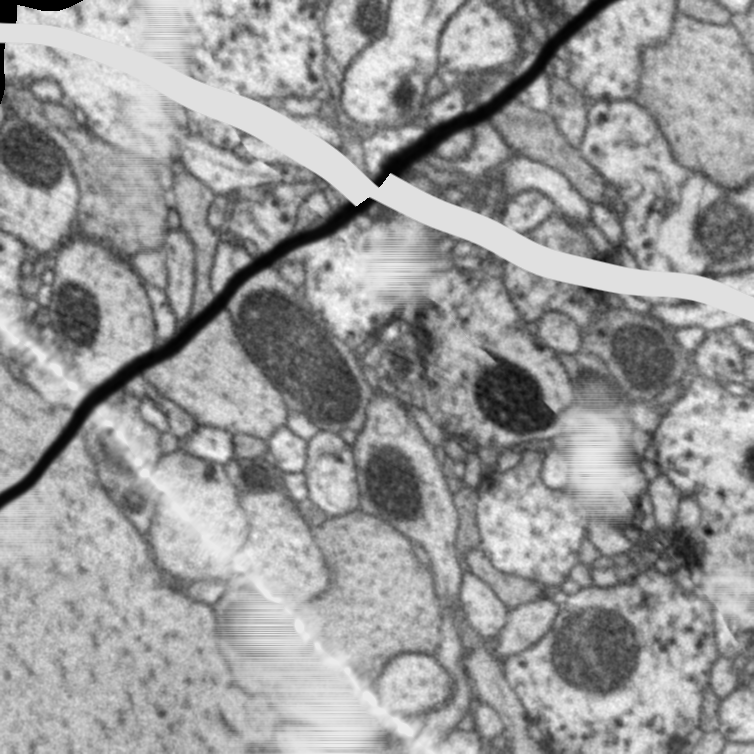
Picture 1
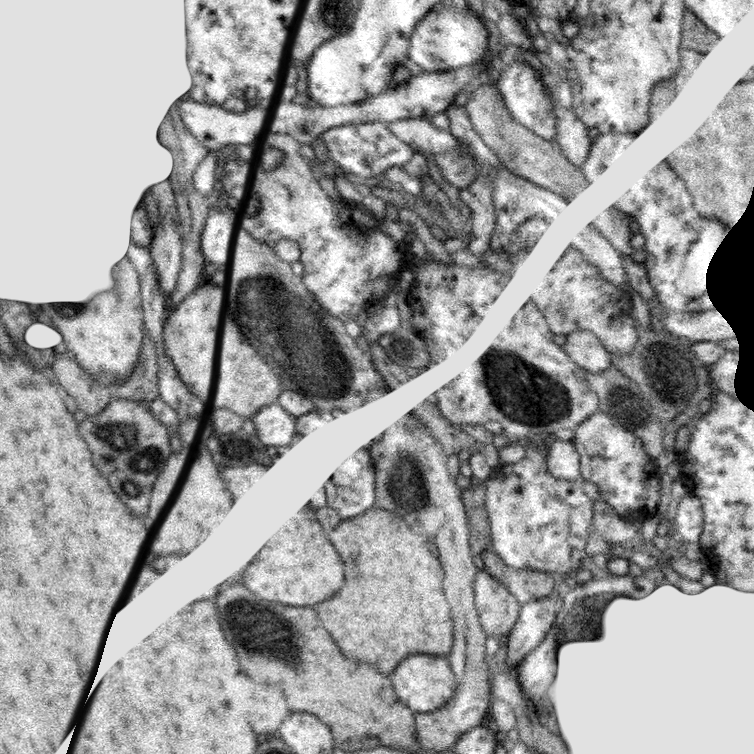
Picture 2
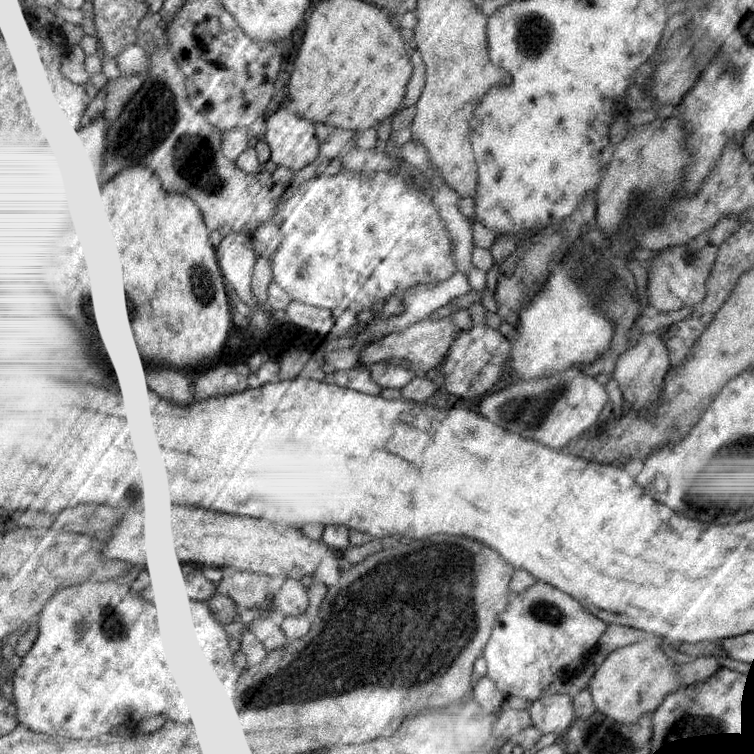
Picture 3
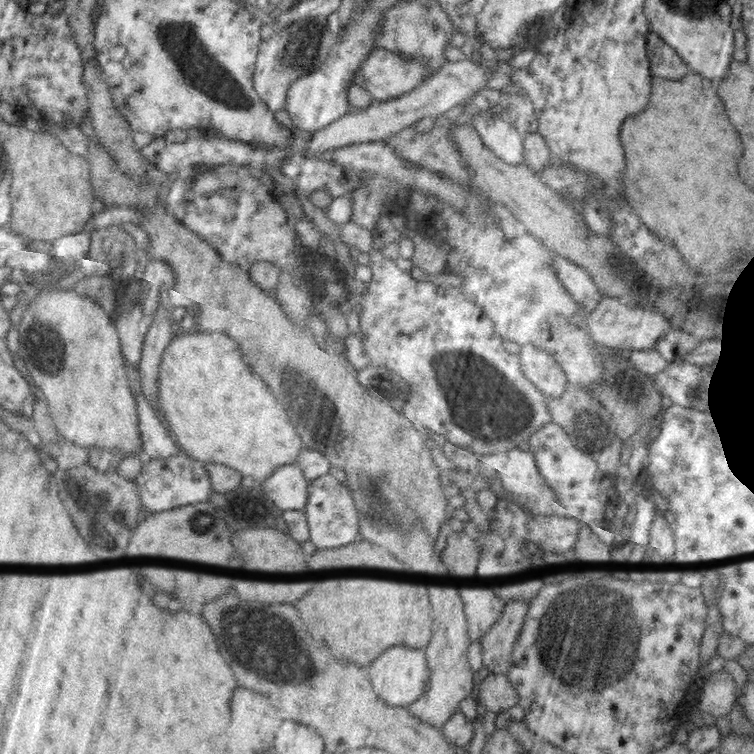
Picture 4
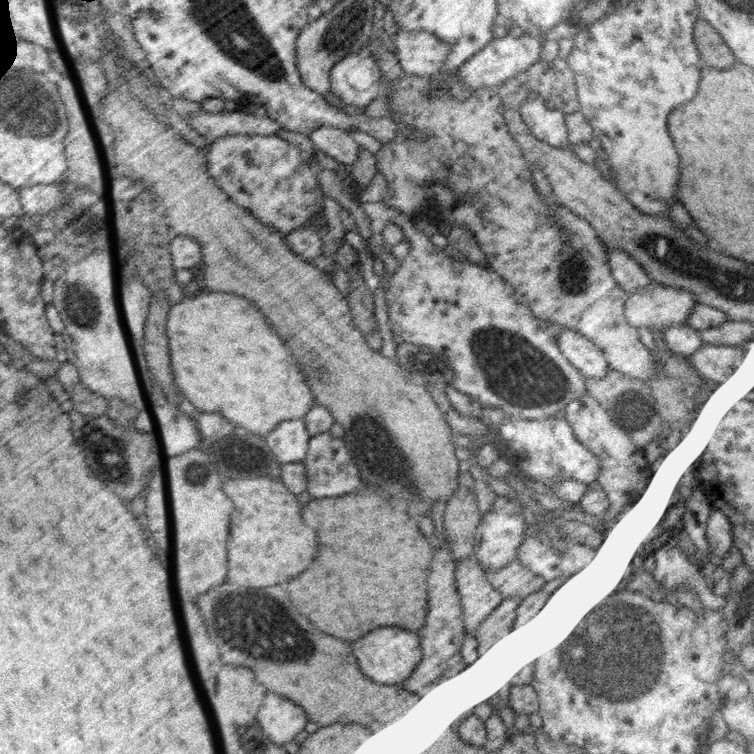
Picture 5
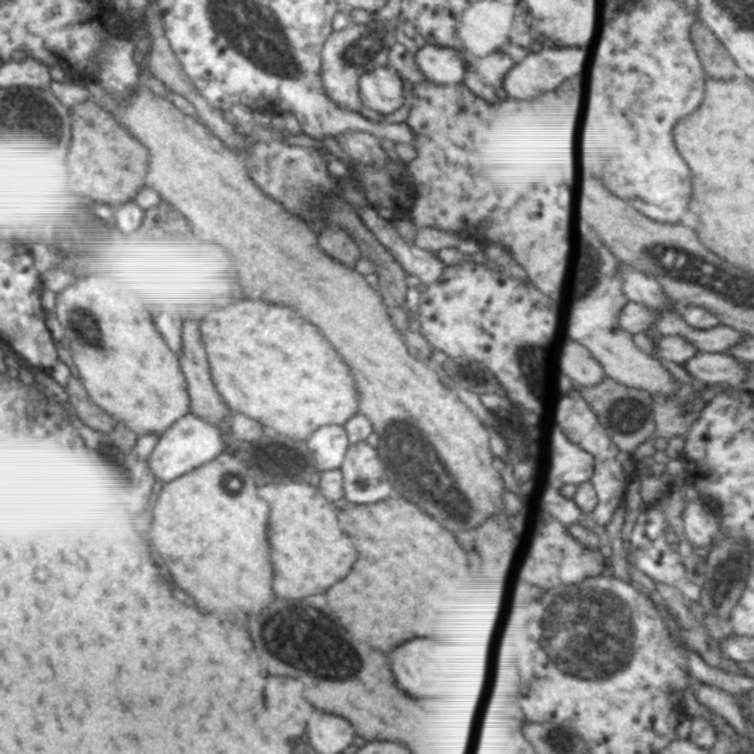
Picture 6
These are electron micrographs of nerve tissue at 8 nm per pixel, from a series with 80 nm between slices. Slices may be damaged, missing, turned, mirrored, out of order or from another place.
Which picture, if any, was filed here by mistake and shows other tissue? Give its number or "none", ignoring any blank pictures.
3

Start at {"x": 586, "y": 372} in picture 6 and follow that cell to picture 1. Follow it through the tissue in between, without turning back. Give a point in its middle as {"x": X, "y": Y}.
{"x": 556, "y": 330}

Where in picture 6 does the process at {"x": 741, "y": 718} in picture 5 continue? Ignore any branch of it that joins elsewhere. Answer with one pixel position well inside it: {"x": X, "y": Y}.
{"x": 712, "y": 697}

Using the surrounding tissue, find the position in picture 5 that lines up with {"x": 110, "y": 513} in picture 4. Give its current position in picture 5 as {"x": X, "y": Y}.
{"x": 131, "y": 453}

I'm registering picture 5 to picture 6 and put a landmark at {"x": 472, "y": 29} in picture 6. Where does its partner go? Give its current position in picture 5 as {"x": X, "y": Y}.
{"x": 442, "y": 17}

